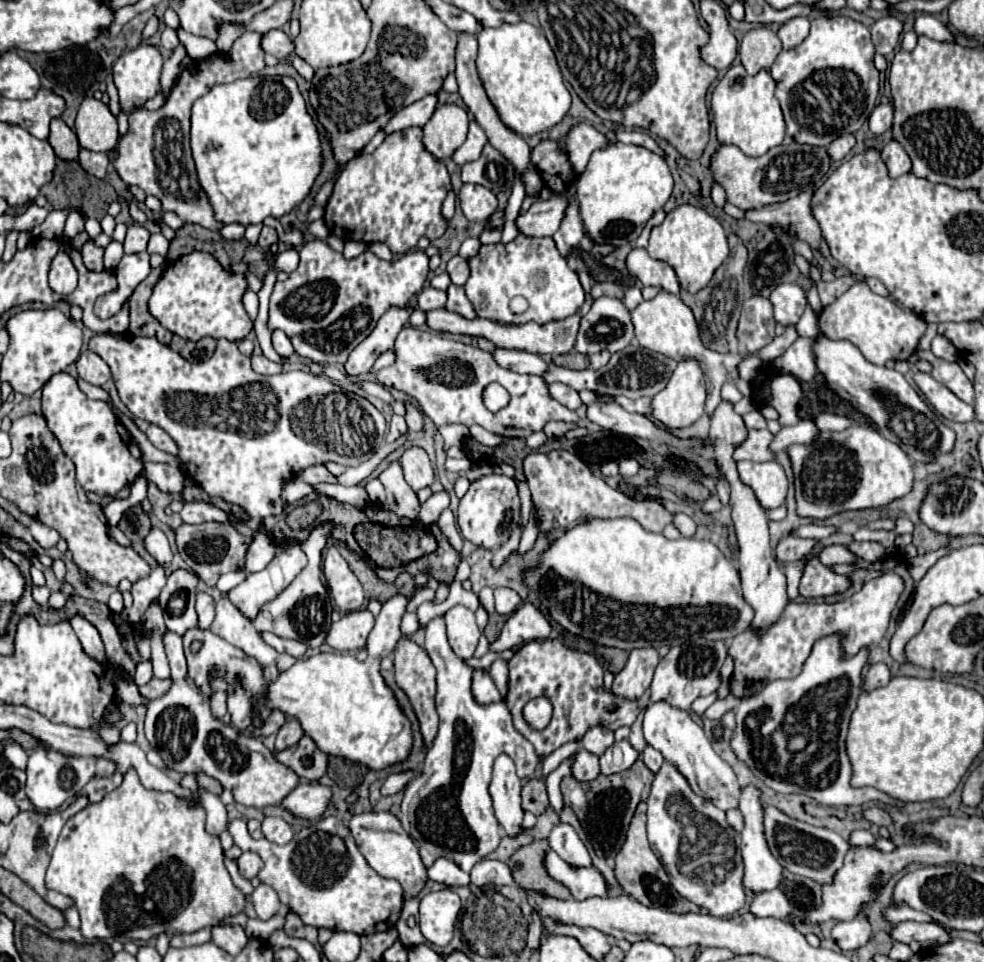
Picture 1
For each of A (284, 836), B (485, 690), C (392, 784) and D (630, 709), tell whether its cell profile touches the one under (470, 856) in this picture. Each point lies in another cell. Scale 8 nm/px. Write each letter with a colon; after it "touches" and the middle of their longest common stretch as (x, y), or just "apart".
A: apart
B: touches (473, 694)
C: touches (409, 782)
D: touches (519, 731)

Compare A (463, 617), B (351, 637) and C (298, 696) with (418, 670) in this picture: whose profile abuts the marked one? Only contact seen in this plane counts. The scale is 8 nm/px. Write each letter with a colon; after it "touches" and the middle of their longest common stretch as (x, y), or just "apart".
A: apart
B: apart
C: touches (395, 646)

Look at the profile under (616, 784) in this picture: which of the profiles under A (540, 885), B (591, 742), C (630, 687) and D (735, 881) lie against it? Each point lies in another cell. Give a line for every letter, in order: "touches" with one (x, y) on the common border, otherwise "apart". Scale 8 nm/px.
A: apart
B: apart
C: apart
D: touches (650, 786)

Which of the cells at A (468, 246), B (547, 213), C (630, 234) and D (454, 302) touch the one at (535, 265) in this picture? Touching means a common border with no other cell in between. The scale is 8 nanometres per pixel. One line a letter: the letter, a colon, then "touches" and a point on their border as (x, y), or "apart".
A: touches (475, 254)
B: touches (534, 235)
C: apart
D: touches (469, 301)

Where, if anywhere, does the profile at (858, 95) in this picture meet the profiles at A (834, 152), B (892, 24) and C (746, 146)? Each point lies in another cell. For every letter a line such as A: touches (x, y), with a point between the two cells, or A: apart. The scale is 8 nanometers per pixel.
A: touches (840, 135)
B: touches (871, 39)
C: touches (778, 101)

